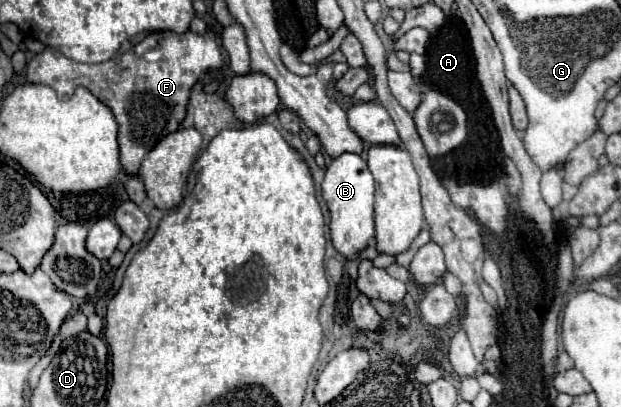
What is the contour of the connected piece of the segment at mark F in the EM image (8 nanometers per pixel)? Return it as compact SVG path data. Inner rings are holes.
M211 26L203 35L193 33L191 30L183 35L177 33L151 33L145 41L137 43L131 51L113 57L105 63L97 63L97 65L85 65L85 63L77 63L67 59L65 55L61 55L57 49L53 47L45 47L41 53L37 53L31 63L27 65L27 81L31 83L41 83L41 85L49 85L51 89L55 89L57 97L65 99L71 97L77 85L87 87L97 99L101 99L103 103L107 103L113 113L115 119L119 123L119 147L121 147L121 165L127 173L137 173L139 165L143 161L143 157L147 155L147 151L165 135L177 131L179 121L183 121L185 117L185 109L187 109L187 101L189 101L189 93L191 87L197 83L199 75L203 73L203 69L215 69L223 65L223 49L220 45L219 38L216 37ZM139 81L145 81L145 87L139 87Z

